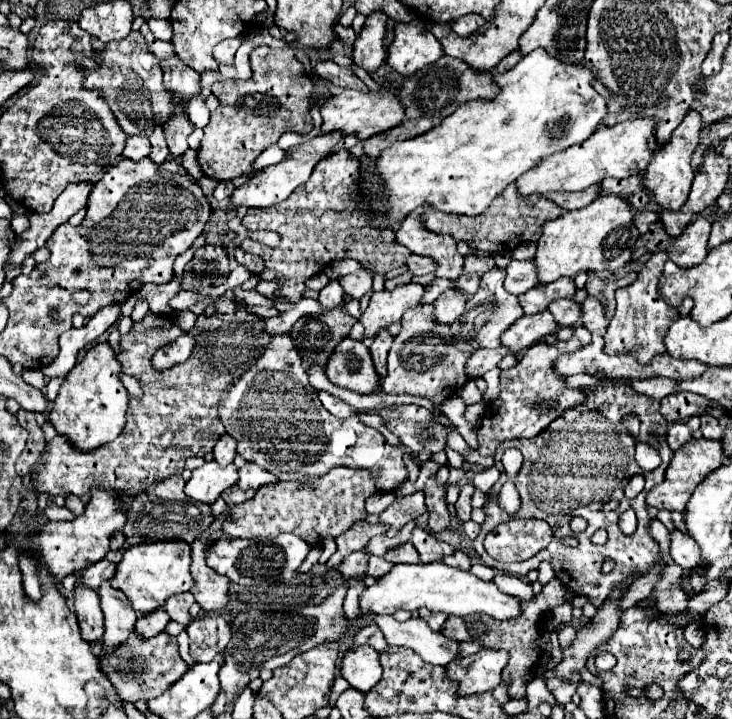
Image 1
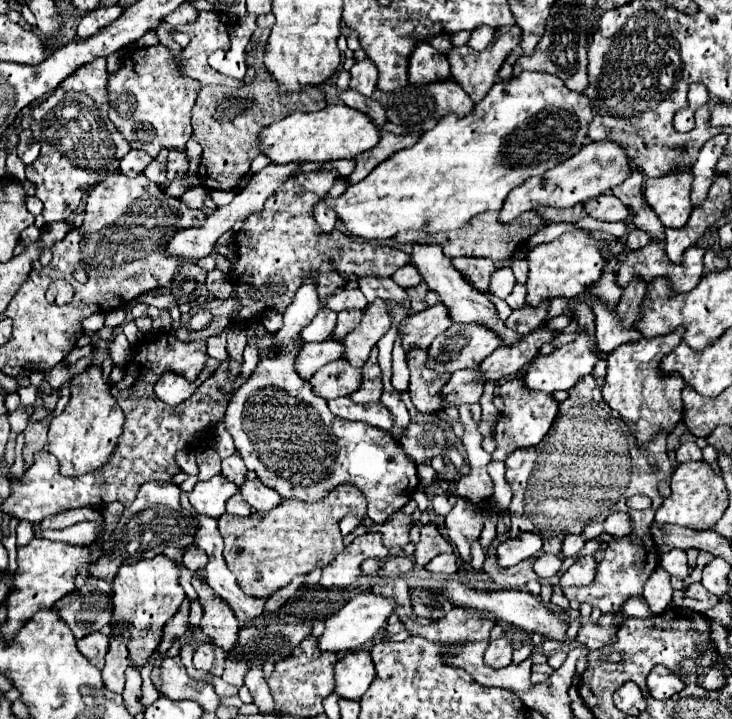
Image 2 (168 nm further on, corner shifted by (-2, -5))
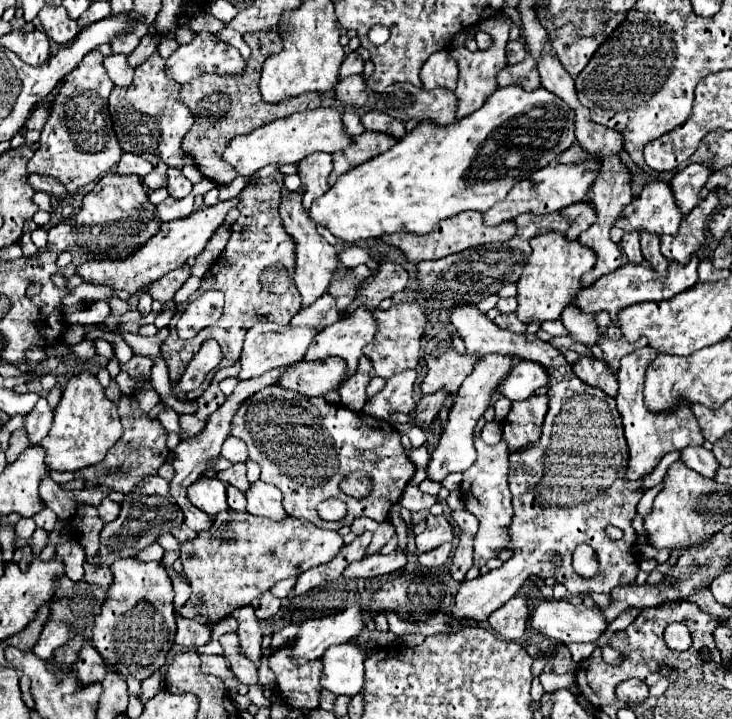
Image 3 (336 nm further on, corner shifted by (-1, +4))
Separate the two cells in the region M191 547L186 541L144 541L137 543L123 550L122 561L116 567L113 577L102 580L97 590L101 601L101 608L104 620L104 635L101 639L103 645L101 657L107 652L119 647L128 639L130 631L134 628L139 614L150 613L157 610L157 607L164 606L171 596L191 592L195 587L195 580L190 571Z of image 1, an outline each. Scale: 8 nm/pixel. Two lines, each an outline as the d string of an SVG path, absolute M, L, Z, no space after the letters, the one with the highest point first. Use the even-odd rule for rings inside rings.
M144 541L123 550L111 584L130 599L134 612L150 613L164 606L171 596L191 592L195 580L190 571L191 547L186 541Z
M111 578L102 580L97 593L104 620L104 635L101 639L103 645L101 657L103 657L128 639L139 614L134 612L126 594L111 584Z

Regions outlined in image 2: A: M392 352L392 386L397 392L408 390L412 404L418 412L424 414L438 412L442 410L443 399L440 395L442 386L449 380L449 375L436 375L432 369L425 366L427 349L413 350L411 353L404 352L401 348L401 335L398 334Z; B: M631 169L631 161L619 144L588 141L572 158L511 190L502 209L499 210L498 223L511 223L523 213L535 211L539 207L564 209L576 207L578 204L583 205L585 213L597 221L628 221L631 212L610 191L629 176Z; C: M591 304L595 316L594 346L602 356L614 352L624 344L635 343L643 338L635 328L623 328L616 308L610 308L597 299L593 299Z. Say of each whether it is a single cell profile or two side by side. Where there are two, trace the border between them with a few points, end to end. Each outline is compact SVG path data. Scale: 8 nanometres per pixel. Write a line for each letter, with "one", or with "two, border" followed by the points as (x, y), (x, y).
A: two, border (408, 354), (406, 356), (406, 363), (410, 377), (407, 389)
B: two, border (609, 192), (604, 192), (594, 198), (590, 198), (582, 204)
C: one

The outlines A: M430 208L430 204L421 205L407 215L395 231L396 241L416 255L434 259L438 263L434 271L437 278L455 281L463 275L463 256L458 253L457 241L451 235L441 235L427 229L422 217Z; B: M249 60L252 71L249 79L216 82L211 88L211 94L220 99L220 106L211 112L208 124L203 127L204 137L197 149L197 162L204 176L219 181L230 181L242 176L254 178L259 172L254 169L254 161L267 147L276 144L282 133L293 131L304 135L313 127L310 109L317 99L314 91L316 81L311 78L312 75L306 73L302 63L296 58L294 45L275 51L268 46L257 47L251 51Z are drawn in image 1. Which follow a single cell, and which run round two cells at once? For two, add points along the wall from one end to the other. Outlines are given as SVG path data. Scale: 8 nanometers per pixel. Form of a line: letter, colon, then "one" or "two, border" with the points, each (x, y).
A: one
B: one

